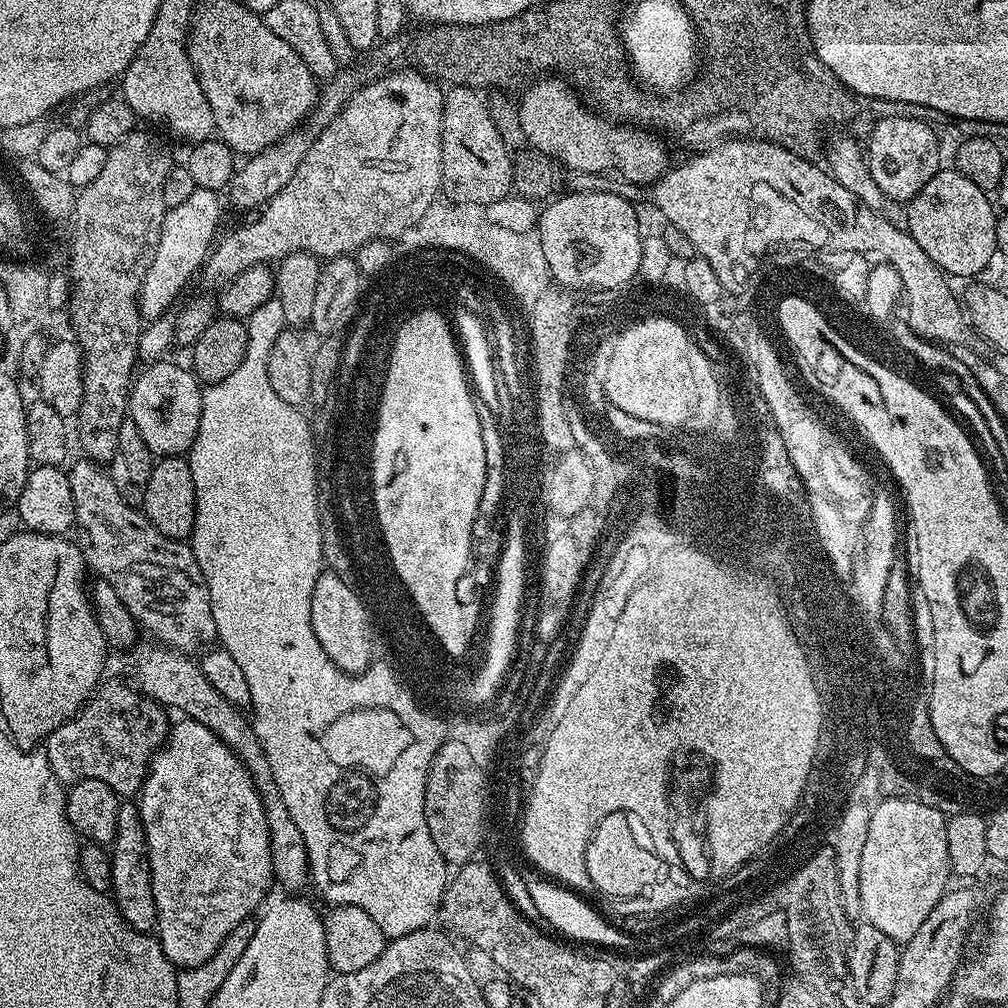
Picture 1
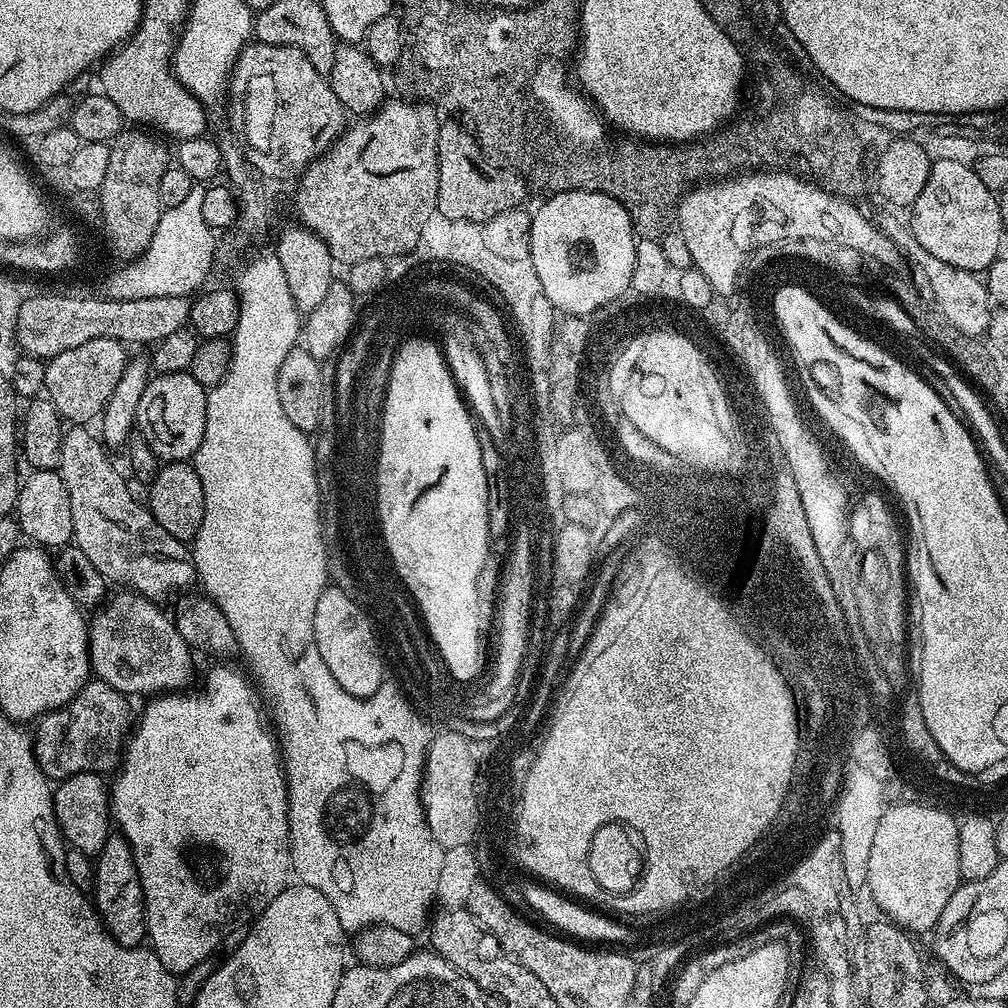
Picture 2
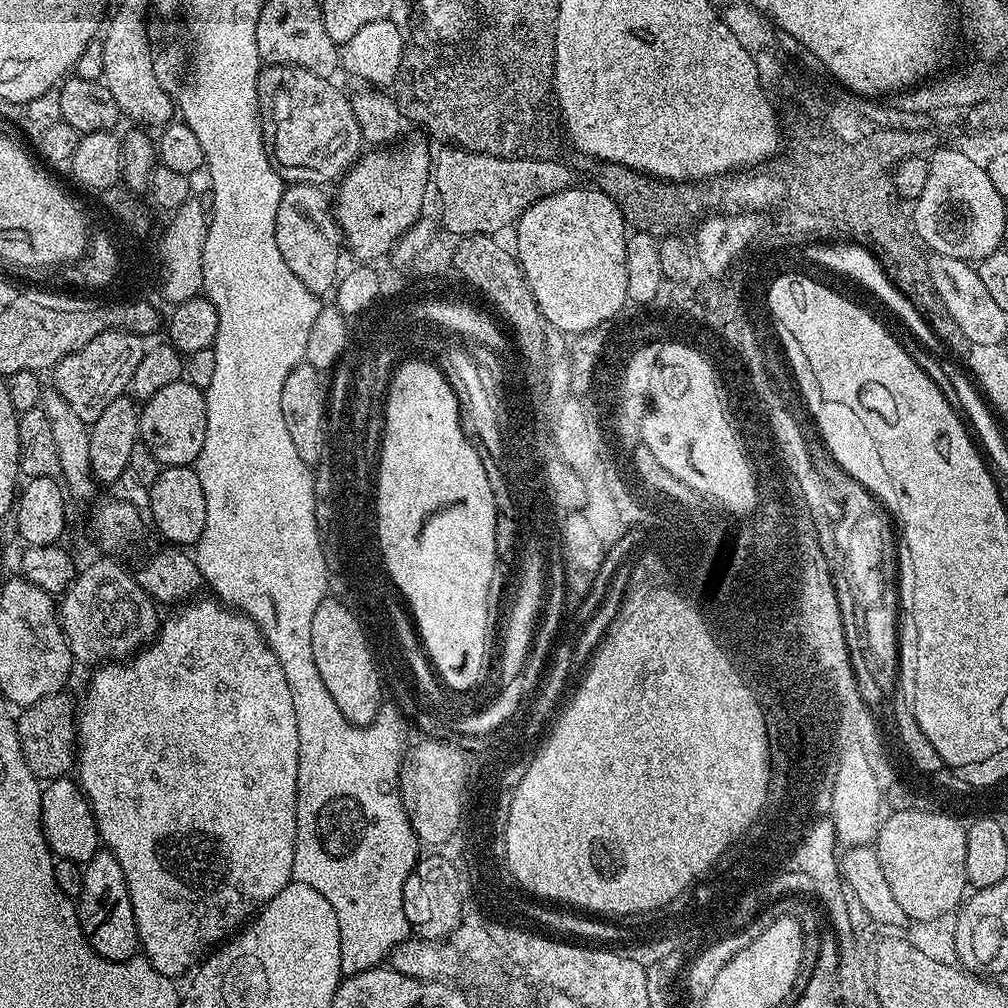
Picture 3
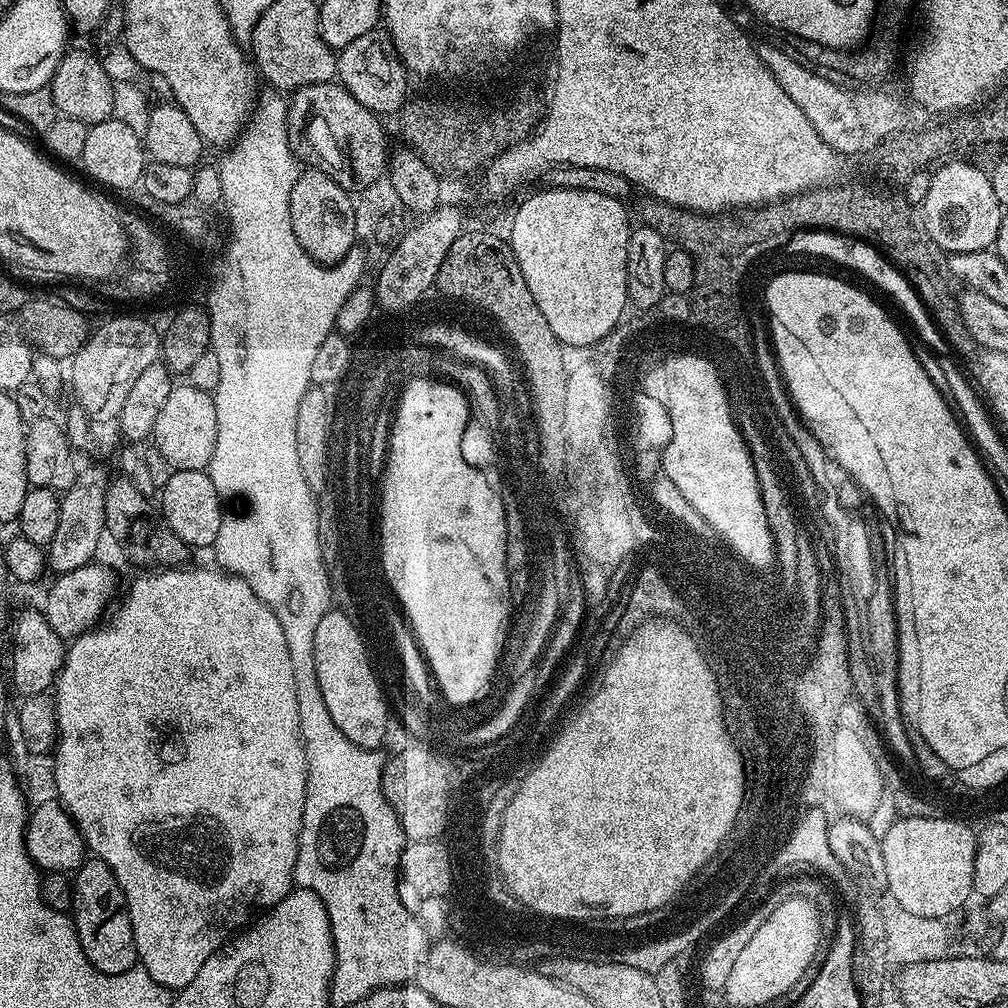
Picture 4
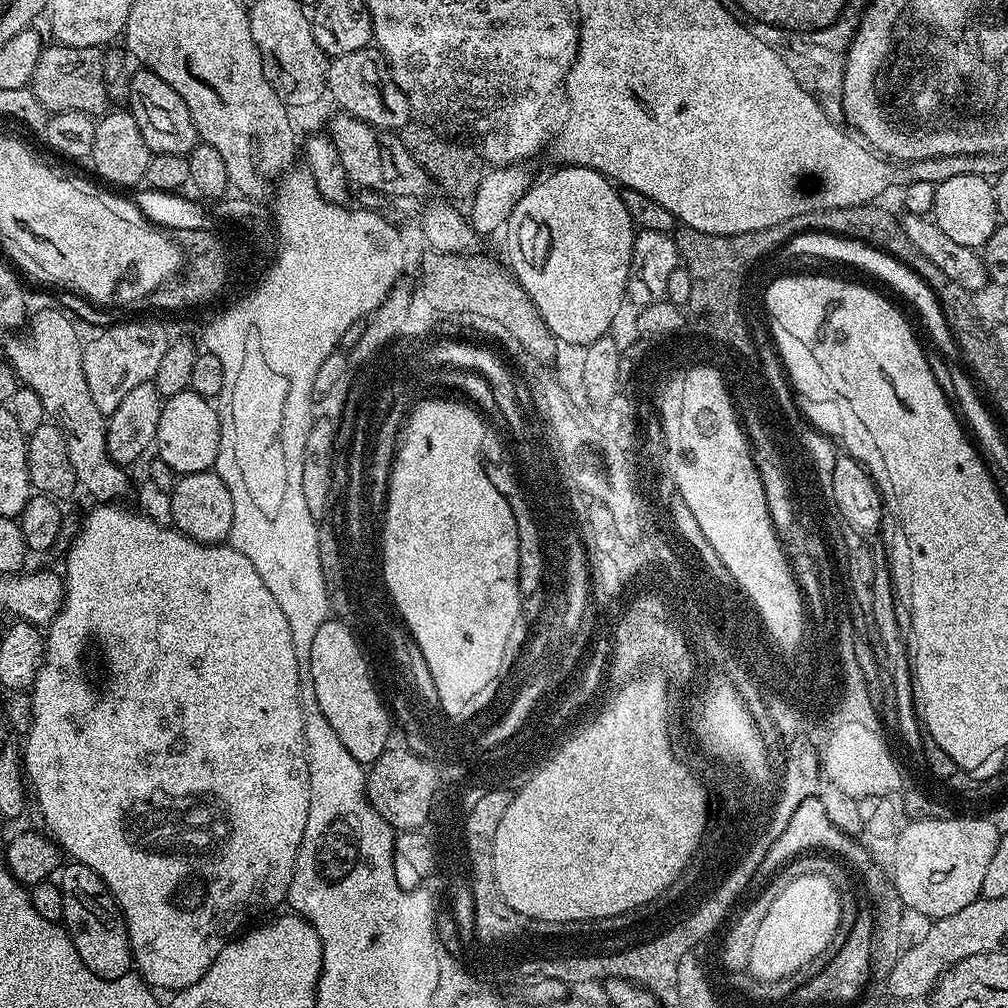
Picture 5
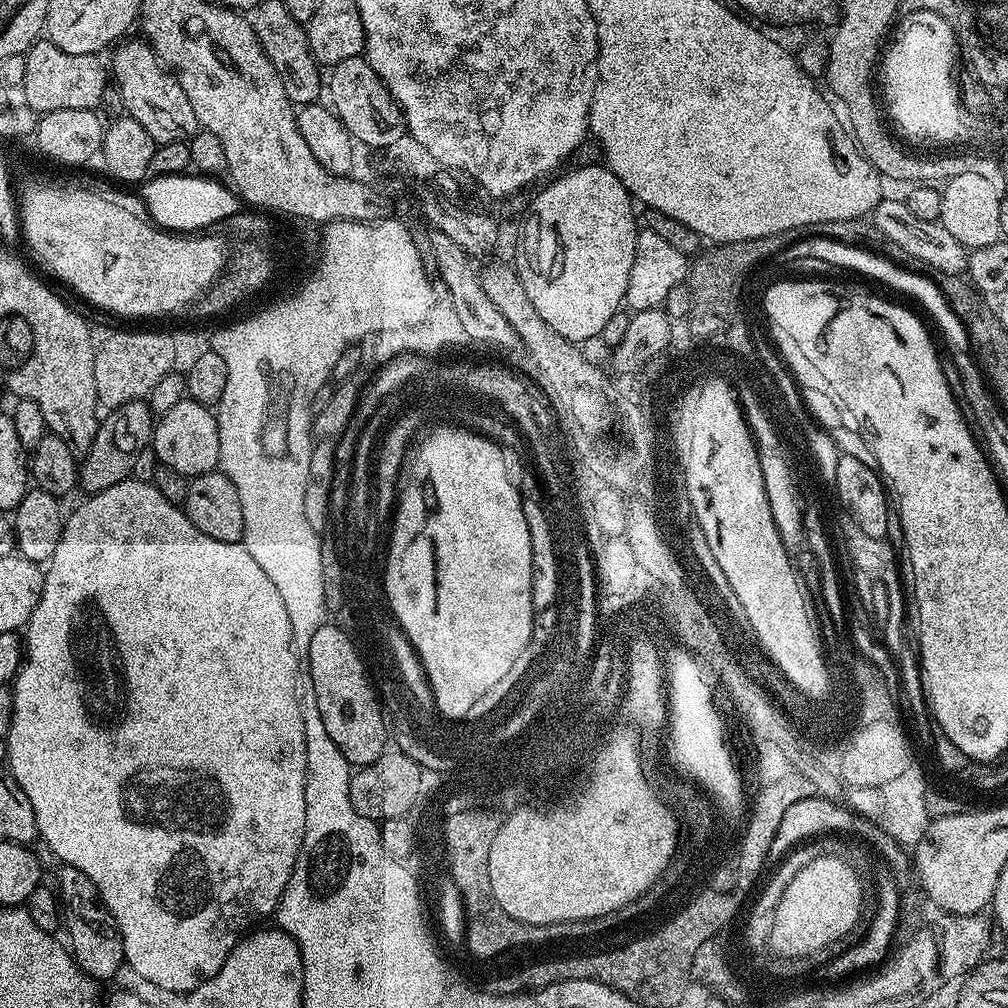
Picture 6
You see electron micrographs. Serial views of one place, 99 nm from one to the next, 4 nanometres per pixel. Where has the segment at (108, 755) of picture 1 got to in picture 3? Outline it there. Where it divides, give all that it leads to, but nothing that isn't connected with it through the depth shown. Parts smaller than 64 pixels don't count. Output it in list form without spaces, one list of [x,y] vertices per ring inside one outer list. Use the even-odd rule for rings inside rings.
[[[63,691],[55,692],[27,705],[16,721],[18,742],[26,758],[26,766],[30,766],[41,782],[67,777],[78,760],[78,704],[64,695]]]

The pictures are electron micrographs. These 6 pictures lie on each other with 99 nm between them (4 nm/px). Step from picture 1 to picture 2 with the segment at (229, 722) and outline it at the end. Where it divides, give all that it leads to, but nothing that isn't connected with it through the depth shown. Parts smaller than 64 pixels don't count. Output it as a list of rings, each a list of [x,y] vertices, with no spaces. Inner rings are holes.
[[[116,590],[109,595],[99,608],[91,613],[88,625],[88,660],[92,664],[95,679],[114,686],[125,697],[144,696],[155,698],[161,694],[176,694],[192,680],[193,649],[178,634],[175,619],[163,612],[159,603],[148,600],[139,593],[129,590]]]

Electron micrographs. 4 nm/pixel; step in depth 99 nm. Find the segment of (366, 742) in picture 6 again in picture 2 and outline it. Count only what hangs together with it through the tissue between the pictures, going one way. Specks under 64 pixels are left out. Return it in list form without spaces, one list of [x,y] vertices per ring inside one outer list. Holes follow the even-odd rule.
[[[325,587],[318,598],[318,606],[314,606],[314,638],[318,654],[322,654],[322,662],[326,662],[326,670],[334,674],[334,682],[338,682],[338,686],[344,684],[351,696],[364,700],[372,696],[372,690],[380,682],[380,660],[376,660],[372,636],[368,636],[368,624],[360,620],[357,607],[352,608],[355,602],[348,604],[351,598],[343,588]]]

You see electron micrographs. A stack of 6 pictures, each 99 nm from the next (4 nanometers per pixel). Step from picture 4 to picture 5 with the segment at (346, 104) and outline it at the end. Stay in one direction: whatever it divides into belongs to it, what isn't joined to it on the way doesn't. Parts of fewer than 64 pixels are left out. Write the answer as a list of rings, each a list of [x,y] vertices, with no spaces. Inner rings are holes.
[[[347,114],[332,124],[331,139],[336,141],[336,149],[344,169],[348,171],[349,181],[360,188],[370,188],[374,192],[381,192],[381,197],[390,197],[394,192],[425,193],[434,188],[434,181],[427,176],[423,166],[418,166],[408,159],[408,153],[396,140],[392,139],[392,132],[372,128],[366,122]]]

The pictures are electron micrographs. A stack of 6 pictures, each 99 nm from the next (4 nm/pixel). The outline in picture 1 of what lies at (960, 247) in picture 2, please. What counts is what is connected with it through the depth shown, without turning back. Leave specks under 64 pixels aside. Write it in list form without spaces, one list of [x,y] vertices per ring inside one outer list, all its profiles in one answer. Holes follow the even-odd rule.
[[[941,170],[934,174],[934,178],[930,178],[930,182],[926,182],[926,186],[922,186],[922,190],[918,190],[914,199],[907,201],[908,224],[906,223],[906,230],[912,235],[914,242],[918,242],[918,246],[922,246],[922,250],[926,250],[926,254],[930,254],[932,261],[949,277],[972,276],[968,278],[976,278],[979,277],[976,275],[980,271],[983,273],[987,269],[990,254],[998,251],[996,247],[998,212],[994,204],[994,209],[992,209],[991,203],[993,204],[993,201],[990,199],[989,193],[974,186],[974,182],[970,182],[970,178],[966,178],[955,170],[949,170],[949,172]]]

